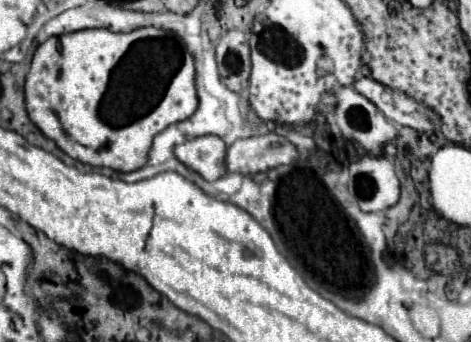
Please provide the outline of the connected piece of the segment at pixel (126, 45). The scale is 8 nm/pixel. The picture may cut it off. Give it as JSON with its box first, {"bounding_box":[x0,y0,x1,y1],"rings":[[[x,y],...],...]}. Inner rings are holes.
{"bounding_box":[24,27,198,171],"rings":[[[142,27],[130,33],[82,29],[46,39],[34,53],[24,83],[24,97],[32,123],[68,157],[114,171],[136,171],[144,167],[154,137],[168,125],[188,119],[198,107],[190,53],[174,33],[156,27]]]}

